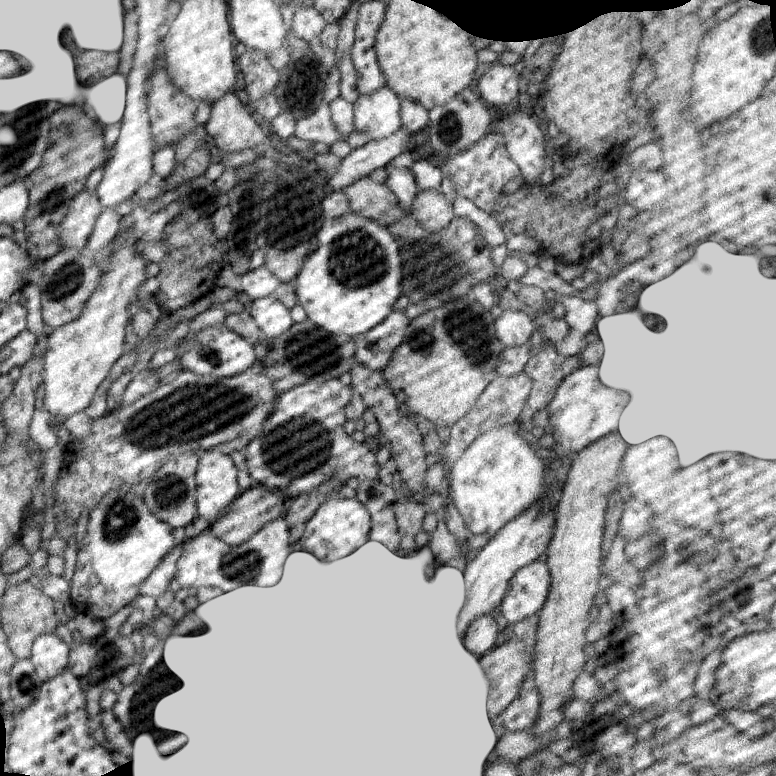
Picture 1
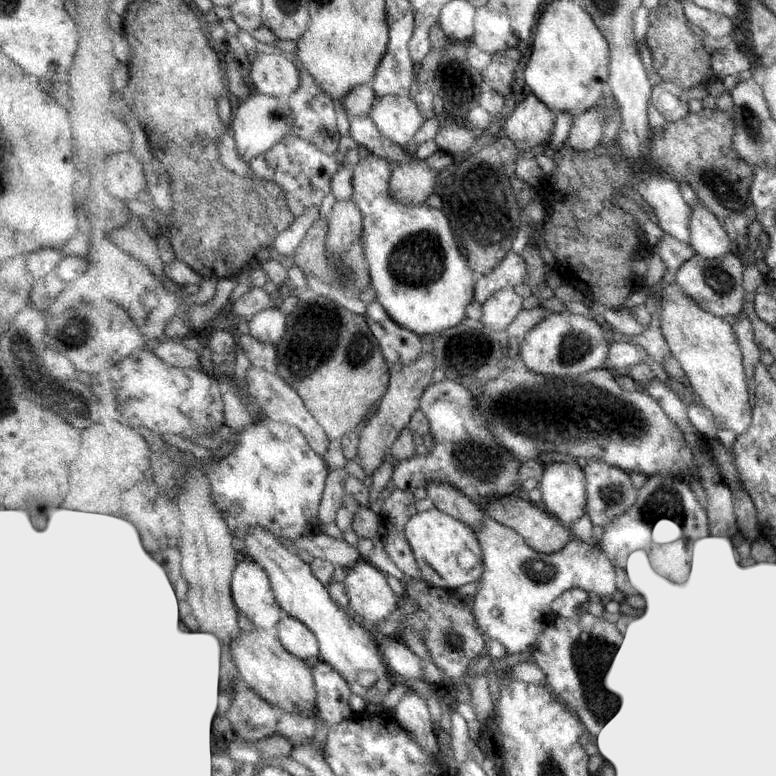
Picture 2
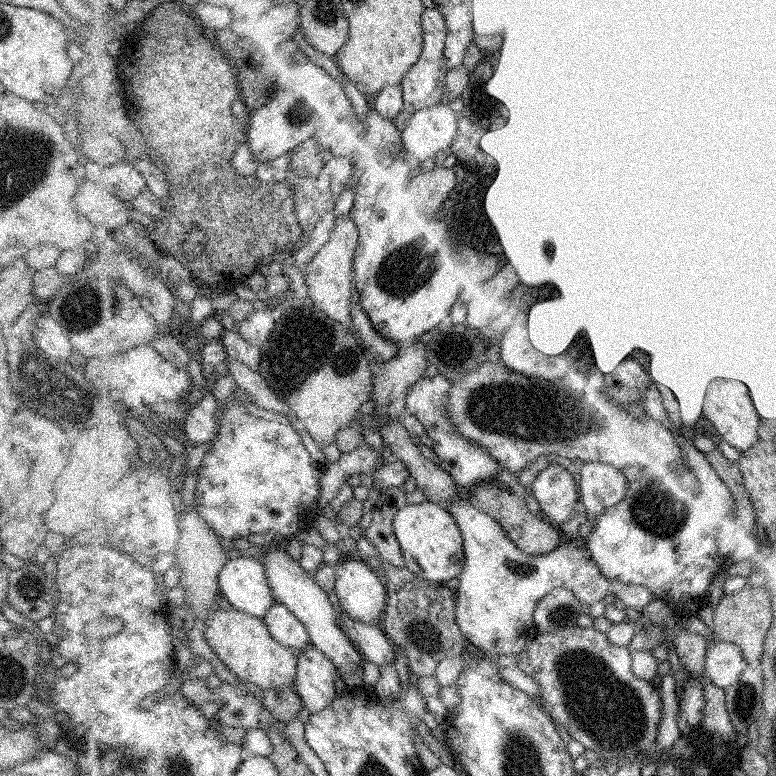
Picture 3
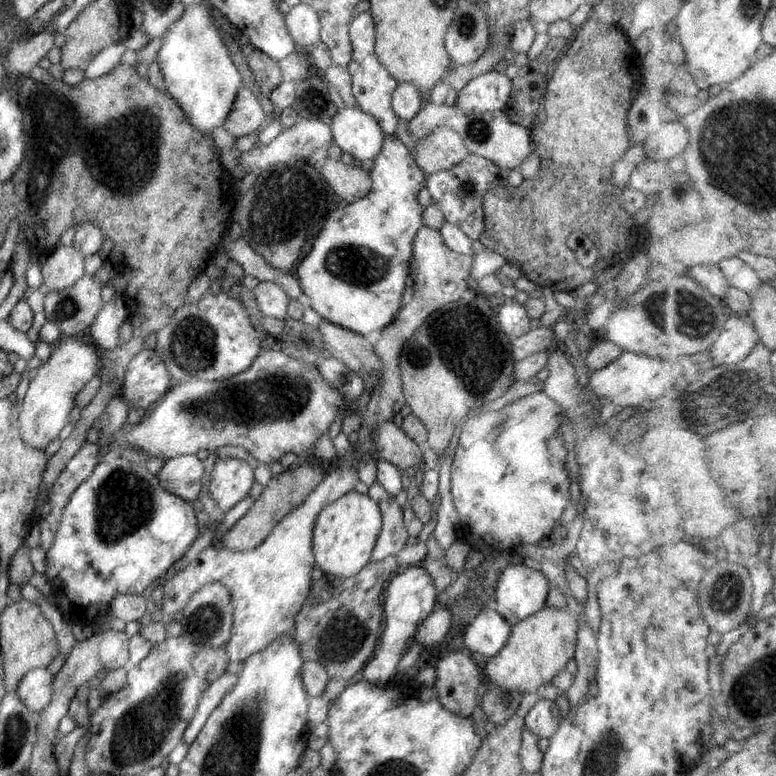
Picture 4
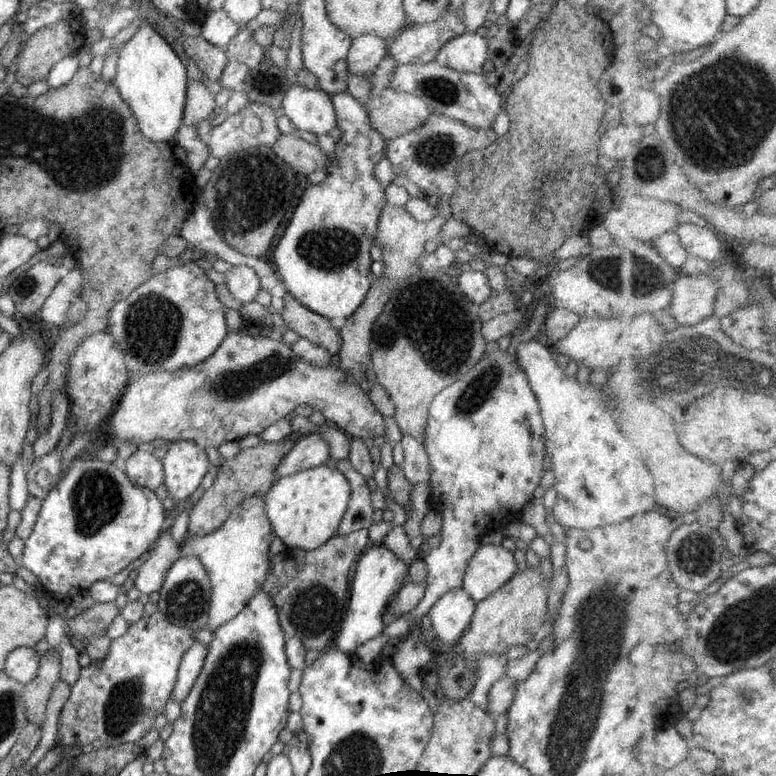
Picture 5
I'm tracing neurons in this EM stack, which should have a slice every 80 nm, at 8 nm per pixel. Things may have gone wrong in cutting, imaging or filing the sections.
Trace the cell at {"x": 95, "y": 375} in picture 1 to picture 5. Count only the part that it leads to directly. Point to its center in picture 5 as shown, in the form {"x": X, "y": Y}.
{"x": 3, "y": 402}

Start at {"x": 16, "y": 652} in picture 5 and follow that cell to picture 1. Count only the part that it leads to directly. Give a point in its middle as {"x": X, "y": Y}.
{"x": 49, "y": 656}

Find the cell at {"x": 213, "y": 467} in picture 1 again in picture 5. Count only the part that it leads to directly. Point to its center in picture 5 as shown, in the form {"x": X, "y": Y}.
{"x": 184, "y": 466}

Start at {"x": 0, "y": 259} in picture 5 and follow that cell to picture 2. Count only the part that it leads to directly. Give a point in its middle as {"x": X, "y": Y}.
{"x": 709, "y": 239}

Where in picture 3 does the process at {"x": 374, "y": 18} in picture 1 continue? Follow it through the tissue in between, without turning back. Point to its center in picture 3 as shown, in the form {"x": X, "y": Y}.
{"x": 425, "y": 85}

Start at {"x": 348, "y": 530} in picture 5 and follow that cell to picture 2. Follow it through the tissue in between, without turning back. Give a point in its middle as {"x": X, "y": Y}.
{"x": 401, "y": 504}

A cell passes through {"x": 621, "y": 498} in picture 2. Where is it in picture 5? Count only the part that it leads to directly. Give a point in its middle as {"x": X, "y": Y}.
{"x": 145, "y": 471}

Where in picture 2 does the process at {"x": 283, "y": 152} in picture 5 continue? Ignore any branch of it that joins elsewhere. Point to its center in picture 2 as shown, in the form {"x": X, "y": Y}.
{"x": 412, "y": 184}

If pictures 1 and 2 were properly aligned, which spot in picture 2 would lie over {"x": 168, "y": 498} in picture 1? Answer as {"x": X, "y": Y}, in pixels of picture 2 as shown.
{"x": 616, "y": 499}

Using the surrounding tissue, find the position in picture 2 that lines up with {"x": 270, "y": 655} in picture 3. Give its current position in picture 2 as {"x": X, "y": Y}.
{"x": 282, "y": 670}

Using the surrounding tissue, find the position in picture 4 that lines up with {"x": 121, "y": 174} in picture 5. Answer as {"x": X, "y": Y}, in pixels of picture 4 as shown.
{"x": 164, "y": 183}

